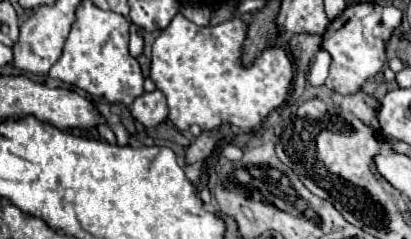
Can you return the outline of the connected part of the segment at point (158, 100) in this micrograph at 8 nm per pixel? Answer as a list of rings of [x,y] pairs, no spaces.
[[[153,90],[149,94],[141,94],[129,106],[131,116],[143,126],[157,126],[167,120],[167,100],[161,90]]]

